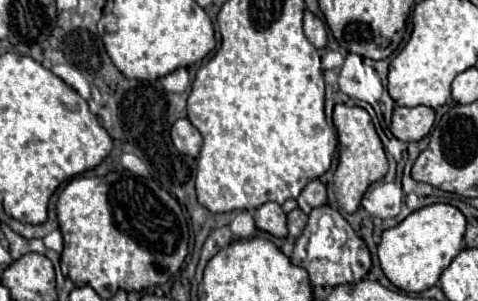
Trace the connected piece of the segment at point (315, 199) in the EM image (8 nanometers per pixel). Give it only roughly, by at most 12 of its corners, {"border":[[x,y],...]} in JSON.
{"border":[[319,180],[309,182],[297,204],[305,214],[327,204],[327,190]]}

